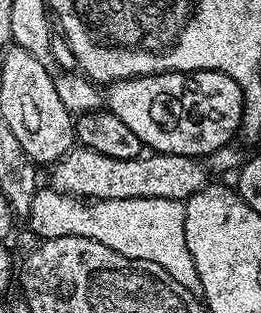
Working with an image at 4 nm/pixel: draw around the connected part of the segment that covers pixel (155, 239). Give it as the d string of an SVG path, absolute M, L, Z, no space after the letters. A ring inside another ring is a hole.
M39 189L34 193L34 200L31 201L27 224L37 234L38 240L55 237L91 237L91 241L99 241L99 245L107 245L107 249L115 249L115 253L123 253L123 257L151 261L167 269L167 273L171 273L171 277L175 277L175 281L179 281L179 285L183 285L188 291L196 292L201 286L195 261L191 261L191 249L187 249L185 205L182 200L163 197L127 197L86 201L84 198L65 195L52 189Z

